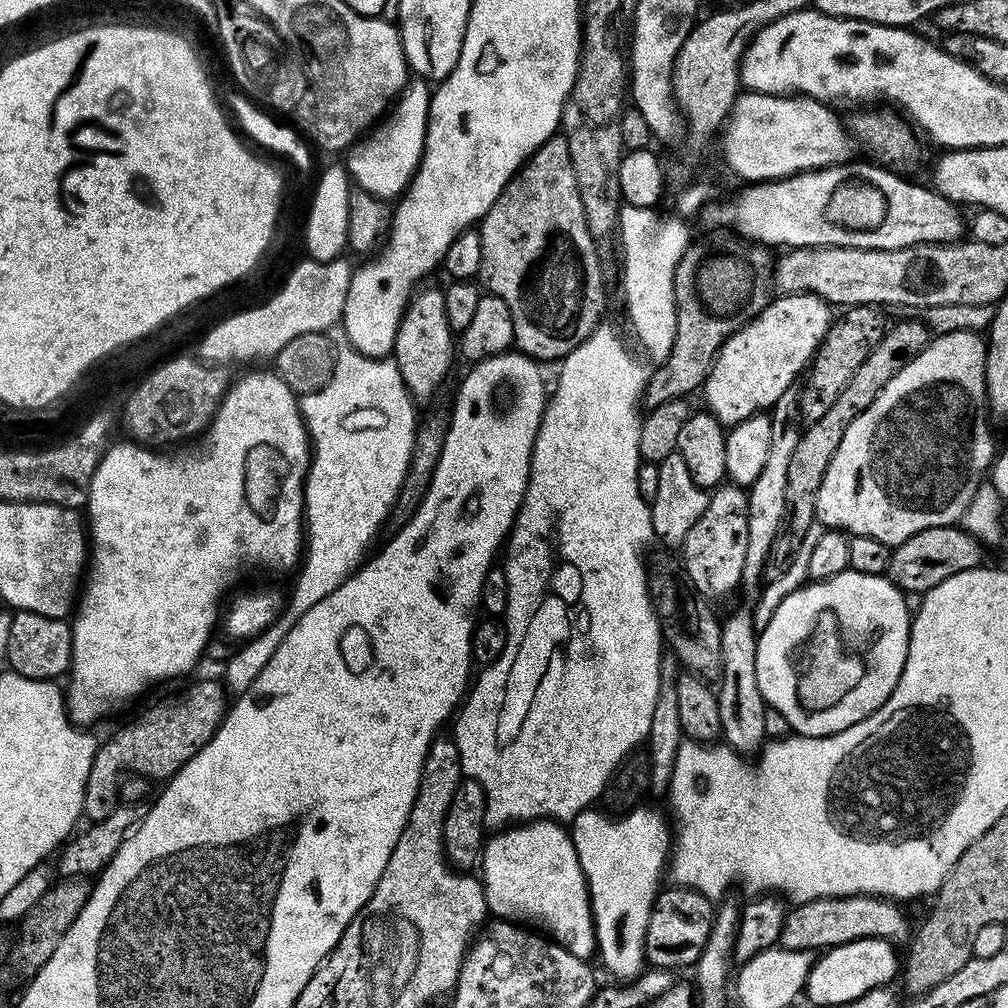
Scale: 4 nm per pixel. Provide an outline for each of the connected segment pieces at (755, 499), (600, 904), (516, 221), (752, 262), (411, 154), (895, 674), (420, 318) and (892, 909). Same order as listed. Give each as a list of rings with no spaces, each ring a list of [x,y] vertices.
[[[795,387],[788,388],[786,394],[778,398],[776,407],[771,409],[770,415],[772,417],[770,455],[766,458],[762,474],[758,474],[758,478],[747,489],[746,562],[742,565],[742,588],[748,592],[754,591],[756,587],[759,589],[765,579],[764,567],[768,561],[770,546],[774,546],[774,538],[778,538],[786,515],[786,473],[790,471],[790,461],[802,431],[799,391]]]
[[[637,806],[627,814],[609,814],[607,811],[604,812],[592,812],[596,810],[580,810],[573,815],[570,821],[570,835],[574,842],[574,850],[578,854],[578,862],[582,866],[584,871],[584,877],[588,883],[588,895],[592,898],[592,921],[596,927],[596,950],[598,953],[598,960],[604,963],[604,968],[612,976],[617,976],[617,981],[620,982],[631,982],[640,975],[642,969],[645,967],[646,961],[644,958],[644,939],[646,938],[646,926],[648,925],[648,919],[652,913],[652,906],[656,902],[658,895],[658,889],[661,887],[660,884],[660,871],[665,871],[666,868],[666,857],[670,852],[670,824],[663,820],[658,813],[652,808],[643,808],[644,806]]]
[[[564,135],[551,136],[525,162],[479,221],[478,231],[482,238],[479,279],[491,295],[506,302],[514,322],[515,347],[524,355],[537,362],[559,362],[601,327],[602,260],[586,226]]]
[[[708,234],[701,240],[693,239],[682,258],[676,264],[674,294],[677,306],[677,328],[673,348],[662,360],[657,372],[651,373],[648,385],[644,387],[642,404],[651,410],[662,406],[667,400],[691,397],[691,392],[703,389],[704,379],[710,374],[718,350],[743,324],[747,324],[766,307],[774,296],[774,256],[762,244],[754,244],[735,234]]]
[[[409,79],[391,111],[367,135],[351,145],[347,153],[349,156],[346,171],[359,191],[379,196],[385,202],[391,201],[391,196],[403,196],[424,153],[424,139],[428,129],[428,103],[431,100],[432,92],[426,81]]]
[[[851,570],[842,574],[834,574],[834,578],[826,578],[808,582],[781,600],[768,625],[759,629],[756,637],[756,665],[758,666],[758,690],[762,690],[765,705],[780,711],[789,723],[791,731],[797,736],[829,736],[846,730],[846,726],[854,726],[854,722],[862,722],[874,710],[878,710],[890,698],[894,686],[898,686],[898,678],[902,674],[902,666],[908,653],[908,629],[910,627],[910,608],[905,593],[901,592],[891,580],[884,576],[871,576]]]
[[[421,287],[408,301],[391,351],[398,366],[398,374],[402,374],[402,382],[416,402],[430,399],[443,386],[452,368],[452,352],[454,356],[454,334],[446,322],[443,291],[439,287],[427,287]]]
[[[827,896],[787,909],[779,947],[790,951],[827,950],[852,940],[878,938],[899,942],[910,936],[908,920],[899,903],[882,896]]]

